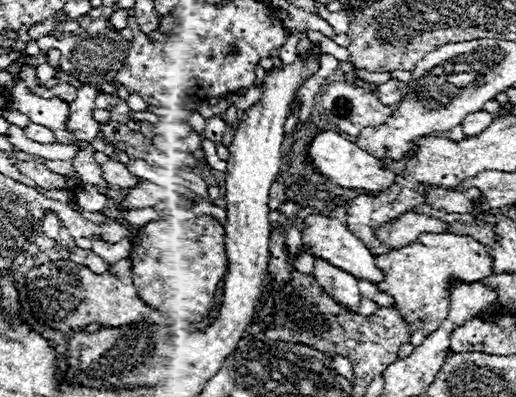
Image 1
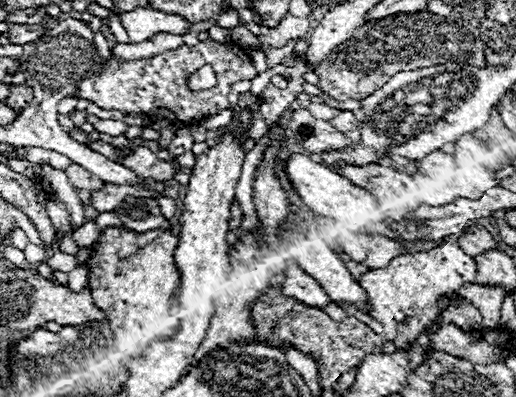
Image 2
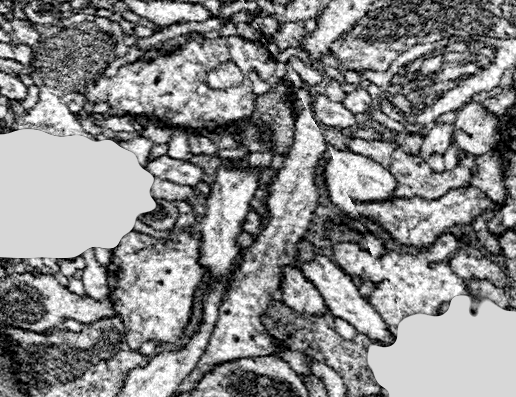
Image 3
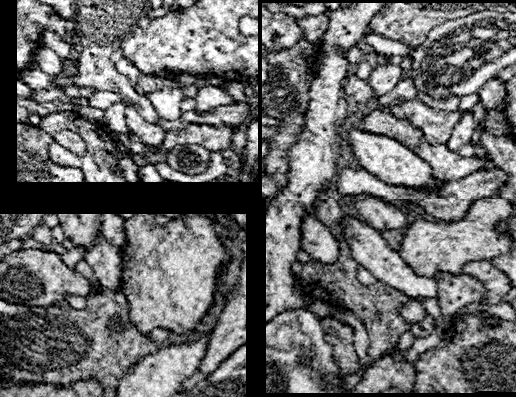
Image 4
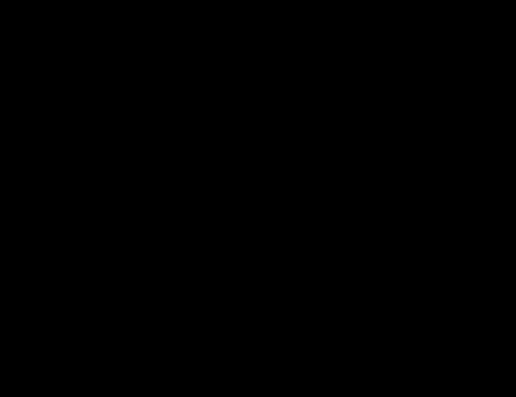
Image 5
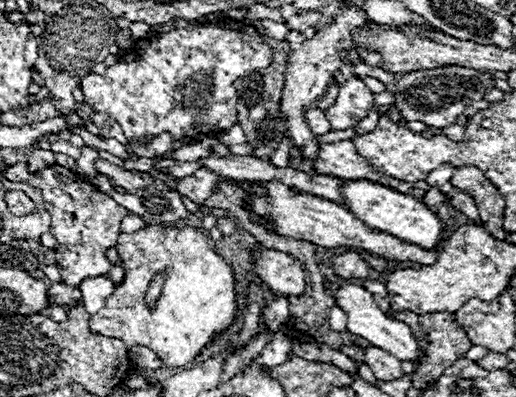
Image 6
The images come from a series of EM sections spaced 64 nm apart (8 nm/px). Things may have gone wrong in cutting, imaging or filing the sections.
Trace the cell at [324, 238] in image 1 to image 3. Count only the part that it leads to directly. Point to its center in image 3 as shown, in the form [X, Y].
[338, 289]

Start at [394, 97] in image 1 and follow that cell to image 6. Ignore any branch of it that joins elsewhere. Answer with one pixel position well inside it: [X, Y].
[356, 100]

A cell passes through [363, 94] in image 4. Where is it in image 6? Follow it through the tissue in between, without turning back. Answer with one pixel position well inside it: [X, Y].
[317, 120]

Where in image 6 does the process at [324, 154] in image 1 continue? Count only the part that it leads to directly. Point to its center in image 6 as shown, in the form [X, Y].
[400, 216]

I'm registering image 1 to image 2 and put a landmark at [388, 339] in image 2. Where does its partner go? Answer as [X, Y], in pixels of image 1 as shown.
[405, 346]

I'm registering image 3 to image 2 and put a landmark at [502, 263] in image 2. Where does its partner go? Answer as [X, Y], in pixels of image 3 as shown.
[487, 283]

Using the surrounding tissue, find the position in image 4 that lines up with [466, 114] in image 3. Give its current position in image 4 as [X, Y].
[497, 92]

